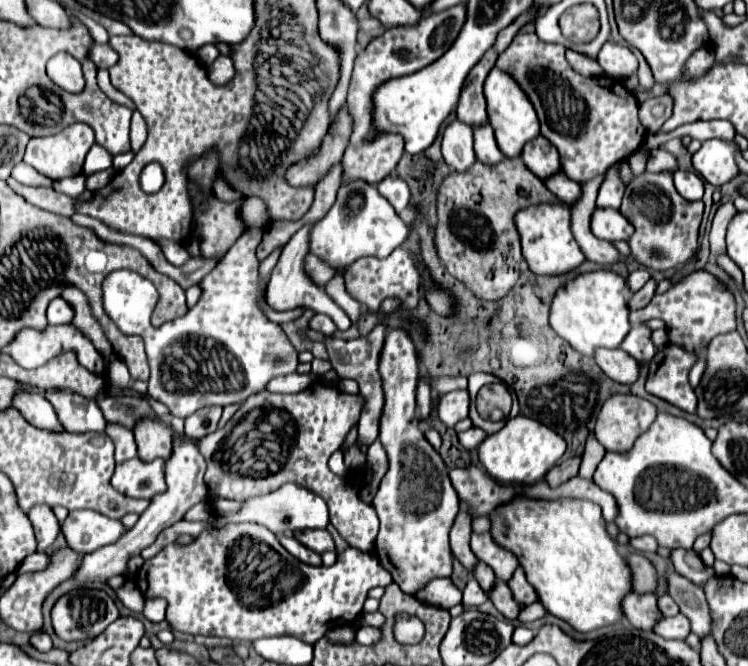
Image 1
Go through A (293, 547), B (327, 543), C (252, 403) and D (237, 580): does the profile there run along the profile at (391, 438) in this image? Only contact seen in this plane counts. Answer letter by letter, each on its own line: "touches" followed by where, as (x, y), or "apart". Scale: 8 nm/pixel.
A: apart
B: apart
C: touches (378, 524)
D: touches (383, 566)

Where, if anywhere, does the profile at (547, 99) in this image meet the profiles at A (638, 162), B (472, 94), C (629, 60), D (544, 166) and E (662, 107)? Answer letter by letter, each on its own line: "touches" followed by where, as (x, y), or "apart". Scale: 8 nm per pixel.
A: touches (635, 152)
B: touches (505, 48)
C: touches (613, 77)
D: touches (555, 147)
E: touches (640, 121)

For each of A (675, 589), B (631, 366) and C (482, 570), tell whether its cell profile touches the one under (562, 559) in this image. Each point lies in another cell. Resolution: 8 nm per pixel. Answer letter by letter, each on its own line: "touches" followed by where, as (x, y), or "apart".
A: apart
B: apart
C: apart

